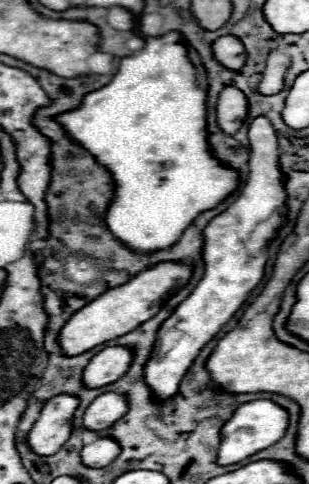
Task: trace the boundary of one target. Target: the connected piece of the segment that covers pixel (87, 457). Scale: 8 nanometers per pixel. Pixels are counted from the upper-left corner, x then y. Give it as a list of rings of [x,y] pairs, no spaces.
[[[111,436],[97,438],[93,444],[89,444],[89,446],[85,446],[81,450],[83,464],[87,464],[91,468],[105,468],[105,466],[109,466],[119,454],[121,454],[121,444],[117,440],[113,440]]]

